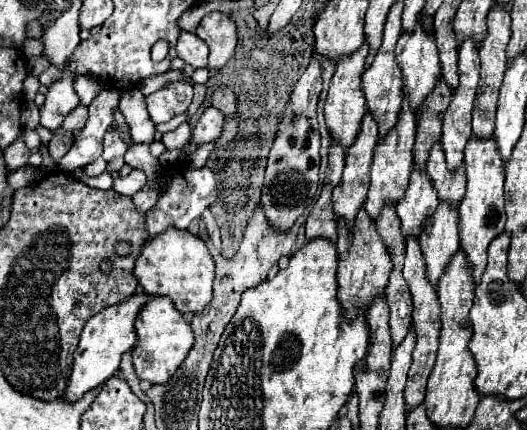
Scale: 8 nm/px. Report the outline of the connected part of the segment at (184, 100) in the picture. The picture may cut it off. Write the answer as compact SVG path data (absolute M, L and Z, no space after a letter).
M170 82L160 90L146 96L146 108L154 124L172 120L176 114L184 112L192 102L192 84Z

